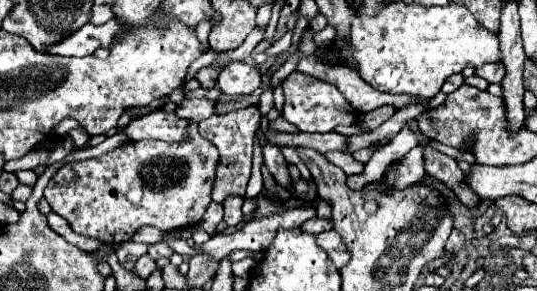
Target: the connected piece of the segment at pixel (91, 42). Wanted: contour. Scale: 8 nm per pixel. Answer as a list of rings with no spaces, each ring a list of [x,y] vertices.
[[[111,19],[105,25],[87,23],[85,27],[75,31],[75,35],[69,35],[67,39],[63,39],[63,43],[55,43],[55,47],[49,47],[47,53],[63,55],[63,57],[87,57],[87,55],[93,55],[93,51],[99,47],[109,49],[113,45],[115,35],[121,29],[123,27],[117,19]]]

